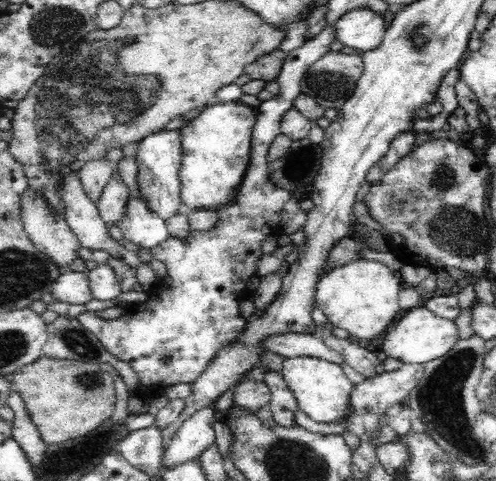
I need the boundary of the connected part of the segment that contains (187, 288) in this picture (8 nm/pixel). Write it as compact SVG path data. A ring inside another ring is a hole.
M327 24L314 38L308 39L302 46L287 53L282 70L275 78L279 86L279 94L273 99L261 101L255 108L256 120L251 137L250 161L242 184L238 186L234 200L216 208L218 220L214 228L206 232L191 230L184 238L169 236L157 247L151 248L152 258L166 264L167 274L158 279L157 284L148 293L149 298L135 307L127 308L120 317L106 320L98 315L98 311L87 311L75 316L82 327L95 334L96 338L117 360L127 362L132 370L138 372L138 378L148 388L162 388L177 384L192 385L200 378L202 372L209 367L214 356L222 348L230 348L246 328L247 319L240 316L238 296L244 294L246 282L256 276L258 259L262 256L262 241L266 236L274 234L280 227L280 214L283 206L292 198L290 190L280 188L269 179L268 151L274 138L281 134L283 116L293 107L294 99L301 93L300 79L309 66L312 66L323 54L330 52L330 44L336 40L335 26Z

